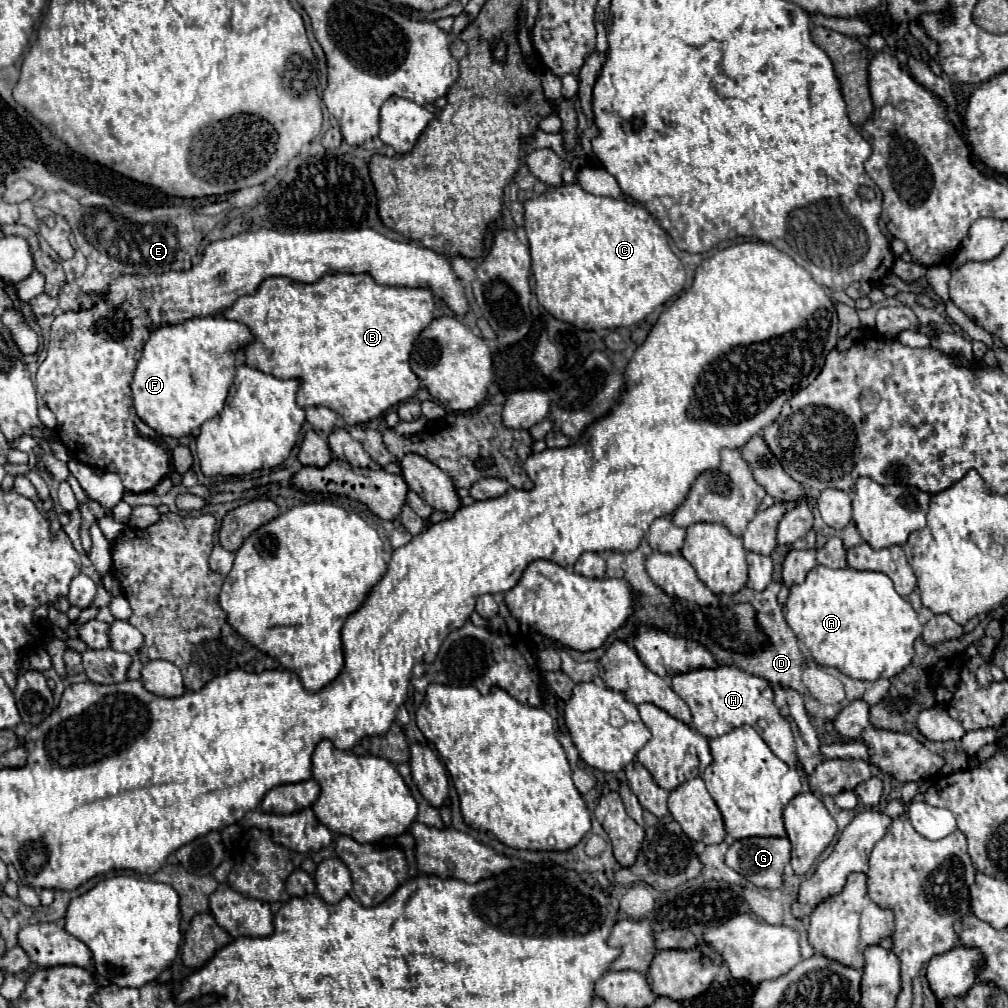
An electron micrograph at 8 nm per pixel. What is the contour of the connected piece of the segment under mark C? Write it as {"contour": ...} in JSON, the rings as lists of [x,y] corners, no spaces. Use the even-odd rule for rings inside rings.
{"contour":[[[562,184],[536,200],[524,202],[526,234],[532,254],[534,294],[538,304],[556,320],[580,330],[632,327],[644,321],[660,304],[676,296],[686,280],[682,262],[670,250],[666,236],[650,212],[626,200],[594,196],[578,184]]]}

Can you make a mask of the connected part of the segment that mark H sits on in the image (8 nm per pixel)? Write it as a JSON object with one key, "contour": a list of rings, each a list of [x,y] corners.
{"contour":[[[722,666],[716,670],[692,670],[686,674],[678,674],[672,678],[672,690],[690,706],[694,728],[706,736],[716,738],[732,732],[734,728],[740,728],[744,724],[756,728],[760,732],[762,740],[770,746],[770,750],[790,764],[792,768],[798,768],[798,756],[796,756],[796,742],[792,736],[792,728],[784,716],[780,716],[780,710],[774,704],[774,692],[770,684],[764,678],[750,676],[736,666]]]}

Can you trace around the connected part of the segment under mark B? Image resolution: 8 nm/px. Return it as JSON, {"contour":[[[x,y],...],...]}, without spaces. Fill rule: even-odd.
{"contour":[[[326,274],[322,276],[318,282],[314,284],[302,284],[302,282],[294,282],[290,278],[266,278],[258,290],[250,296],[242,296],[238,298],[230,308],[222,310],[220,314],[228,320],[236,320],[240,324],[246,324],[248,330],[252,332],[254,340],[246,346],[242,346],[242,352],[246,356],[246,366],[250,368],[256,368],[264,374],[272,374],[276,378],[282,378],[282,380],[298,380],[300,382],[300,388],[296,392],[296,404],[300,408],[308,408],[308,406],[326,406],[330,410],[334,410],[338,416],[342,416],[342,420],[348,424],[348,426],[358,426],[358,424],[364,424],[364,422],[370,422],[374,418],[378,418],[380,414],[384,414],[388,408],[412,398],[418,390],[418,384],[420,380],[416,378],[416,374],[410,370],[408,366],[408,358],[410,358],[410,350],[412,350],[412,344],[416,340],[416,336],[432,322],[432,310],[434,310],[434,296],[430,290],[426,288],[394,288],[394,286],[378,286],[370,276],[366,274]]]}

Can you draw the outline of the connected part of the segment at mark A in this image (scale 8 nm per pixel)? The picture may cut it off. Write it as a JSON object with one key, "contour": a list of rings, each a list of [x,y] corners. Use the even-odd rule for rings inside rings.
{"contour":[[[816,566],[808,572],[802,584],[790,588],[786,600],[786,622],[794,634],[806,644],[812,658],[820,666],[834,666],[854,680],[876,682],[878,678],[892,678],[902,672],[914,656],[914,640],[922,634],[922,624],[910,602],[892,586],[892,580],[880,572],[860,572],[854,568],[832,570],[828,566]]]}

